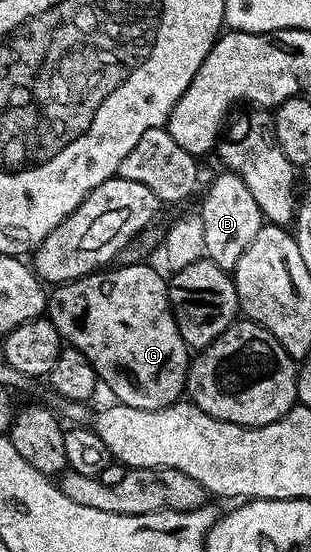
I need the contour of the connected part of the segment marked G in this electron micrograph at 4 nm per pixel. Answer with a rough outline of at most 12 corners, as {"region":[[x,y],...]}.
{"region":[[147,262],[50,293],[46,315],[125,406],[184,395],[189,349]]}

